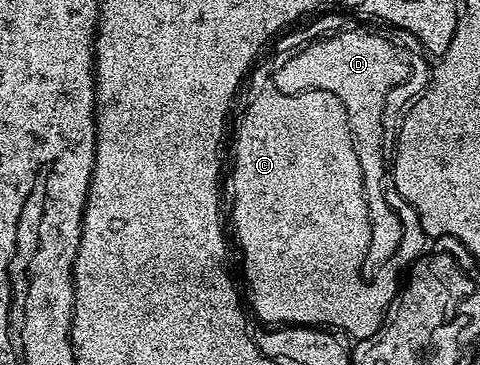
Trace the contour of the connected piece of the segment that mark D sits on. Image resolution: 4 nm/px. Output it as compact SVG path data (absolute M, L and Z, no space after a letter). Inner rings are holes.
M341 31L326 39L314 38L308 46L302 46L267 82L279 91L297 91L303 87L325 87L337 95L337 103L345 103L353 131L359 141L361 163L367 179L367 199L371 201L373 219L373 247L367 255L365 271L371 273L389 255L391 245L399 240L397 219L381 200L381 178L387 174L387 140L383 129L383 105L387 93L395 89L409 75L410 64L405 63L401 51L389 39L376 35L373 31Z

